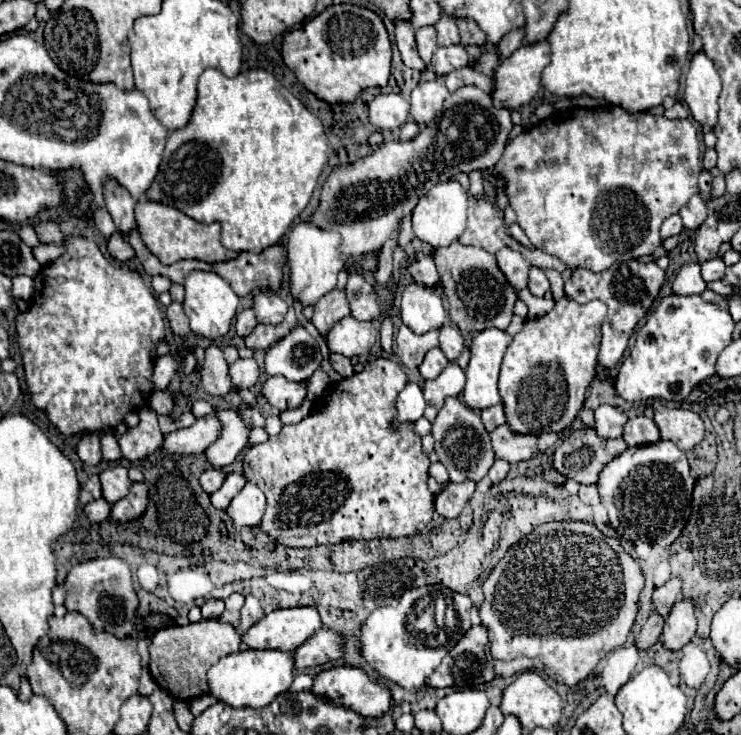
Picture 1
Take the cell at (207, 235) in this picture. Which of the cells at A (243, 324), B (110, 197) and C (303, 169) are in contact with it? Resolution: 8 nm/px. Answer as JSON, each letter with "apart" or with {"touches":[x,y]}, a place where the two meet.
{"A":"apart","B":{"touches":[134,214]},"C":{"touches":[197,220]}}

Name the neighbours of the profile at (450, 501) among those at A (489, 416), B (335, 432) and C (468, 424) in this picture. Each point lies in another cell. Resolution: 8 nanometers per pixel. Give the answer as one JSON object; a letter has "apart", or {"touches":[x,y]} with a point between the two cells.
{"A":"apart","B":{"touches":[434,503]},"C":{"touches":[464,480]}}

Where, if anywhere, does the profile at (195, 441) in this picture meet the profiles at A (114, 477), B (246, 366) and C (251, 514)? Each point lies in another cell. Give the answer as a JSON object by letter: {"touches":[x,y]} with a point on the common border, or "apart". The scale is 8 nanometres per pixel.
{"A":"apart","B":"apart","C":"apart"}

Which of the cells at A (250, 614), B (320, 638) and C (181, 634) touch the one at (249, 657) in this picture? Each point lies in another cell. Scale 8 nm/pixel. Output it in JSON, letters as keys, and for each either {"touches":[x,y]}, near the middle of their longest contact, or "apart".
{"A":"apart","B":{"touches":[293,662]},"C":{"touches":[215,663]}}

